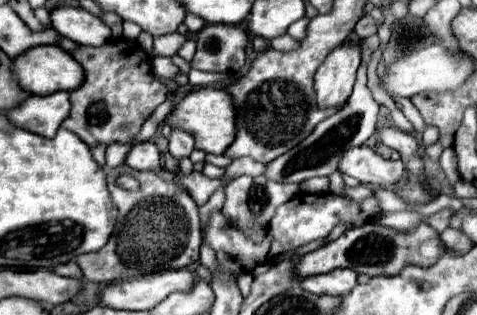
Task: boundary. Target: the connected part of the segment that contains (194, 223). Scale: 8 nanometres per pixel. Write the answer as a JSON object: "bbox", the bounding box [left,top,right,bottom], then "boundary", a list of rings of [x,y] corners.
{"bbox":[76,168,202,282],"boundary":[[[126,168],[132,176],[138,176],[142,188],[138,192],[122,192],[114,184],[118,170],[106,172],[106,182],[110,198],[118,208],[118,220],[108,244],[92,254],[76,256],[76,264],[90,282],[120,282],[128,278],[138,278],[144,274],[160,272],[162,268],[186,268],[198,262],[202,232],[198,206],[190,194],[174,182],[160,178],[158,170],[132,170]]]}

